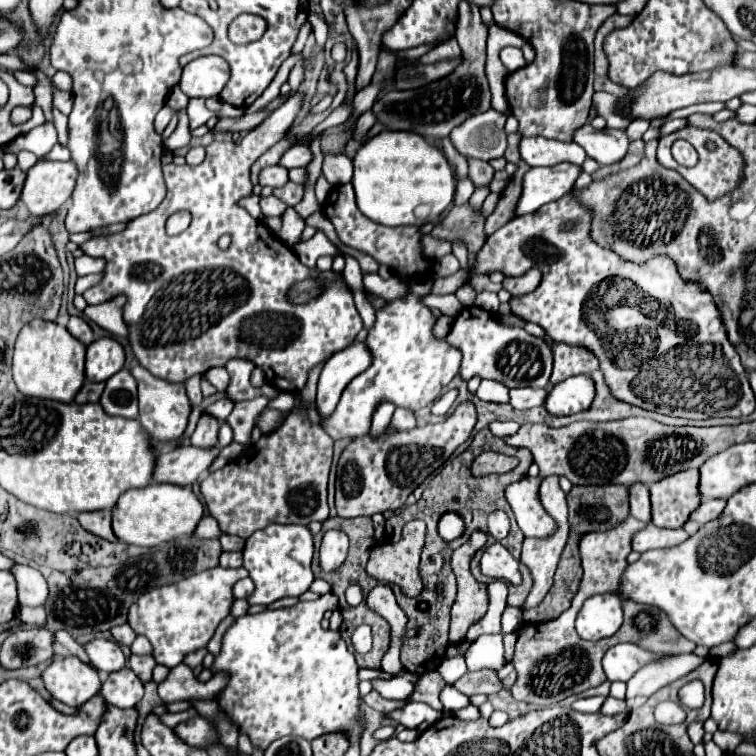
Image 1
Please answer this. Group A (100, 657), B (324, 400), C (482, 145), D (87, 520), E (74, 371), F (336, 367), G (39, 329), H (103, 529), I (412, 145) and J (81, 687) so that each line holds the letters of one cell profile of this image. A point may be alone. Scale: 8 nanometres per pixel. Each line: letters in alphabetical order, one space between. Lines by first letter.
A
B F
C
D H
E G
I
J

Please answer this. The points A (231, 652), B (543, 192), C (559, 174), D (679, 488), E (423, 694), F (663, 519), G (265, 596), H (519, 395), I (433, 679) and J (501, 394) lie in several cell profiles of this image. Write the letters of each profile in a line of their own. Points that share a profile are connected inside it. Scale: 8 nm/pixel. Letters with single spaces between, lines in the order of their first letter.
A
B C
D F
E I
G
H
J

